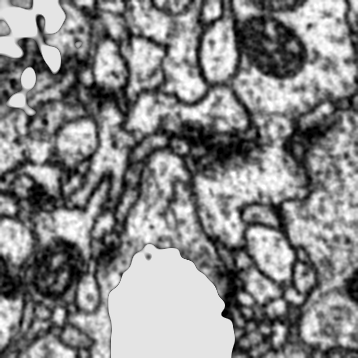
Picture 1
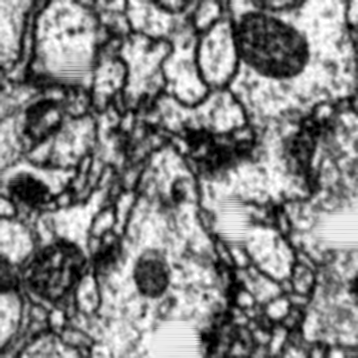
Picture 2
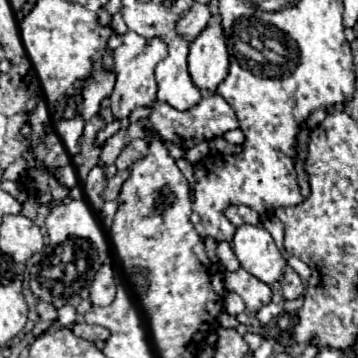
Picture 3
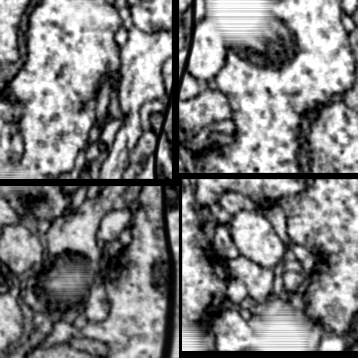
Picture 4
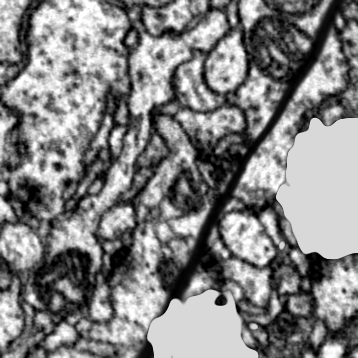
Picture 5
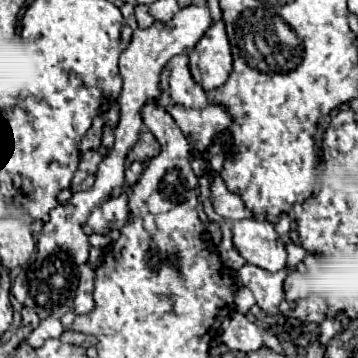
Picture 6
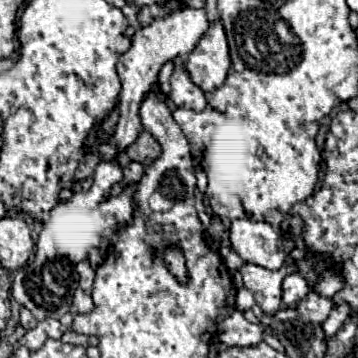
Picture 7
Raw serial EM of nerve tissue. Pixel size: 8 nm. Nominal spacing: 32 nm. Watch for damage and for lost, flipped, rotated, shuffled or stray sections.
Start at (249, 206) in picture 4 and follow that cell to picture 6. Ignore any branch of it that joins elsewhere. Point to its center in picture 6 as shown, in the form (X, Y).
(230, 206)

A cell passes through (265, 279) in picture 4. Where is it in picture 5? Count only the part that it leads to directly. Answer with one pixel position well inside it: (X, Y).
(256, 283)

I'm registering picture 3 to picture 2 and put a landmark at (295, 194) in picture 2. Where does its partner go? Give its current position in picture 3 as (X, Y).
(287, 198)

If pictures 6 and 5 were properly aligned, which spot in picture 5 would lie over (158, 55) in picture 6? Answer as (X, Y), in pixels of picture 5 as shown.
(169, 60)

